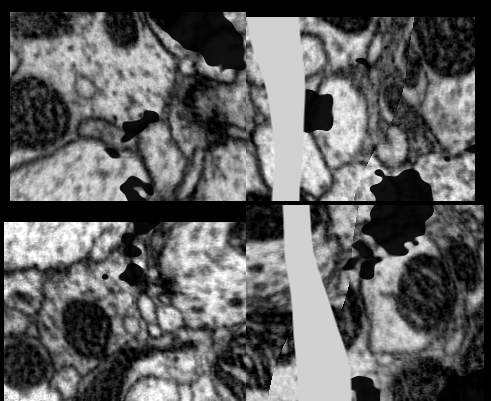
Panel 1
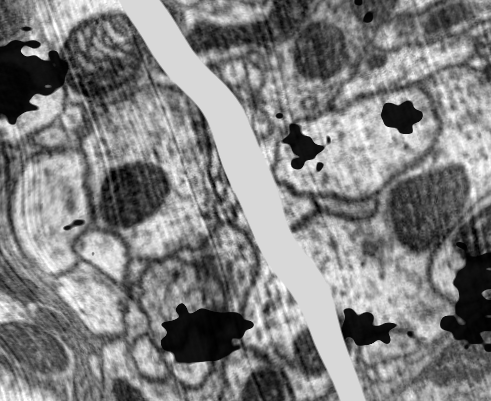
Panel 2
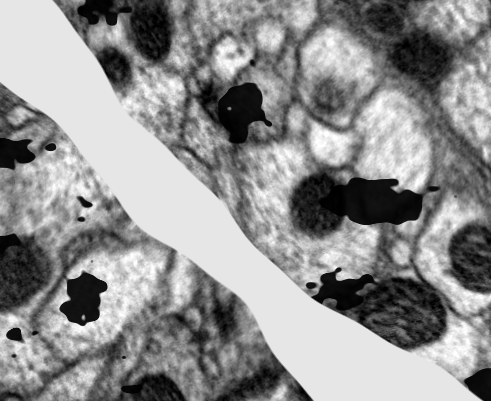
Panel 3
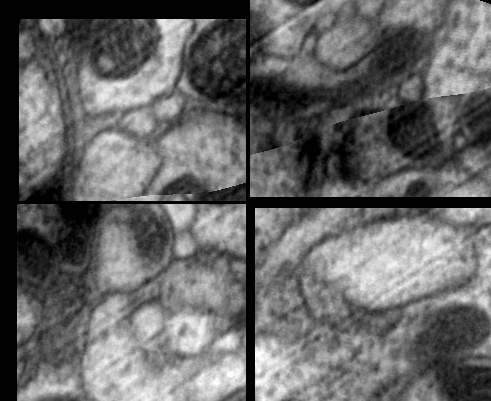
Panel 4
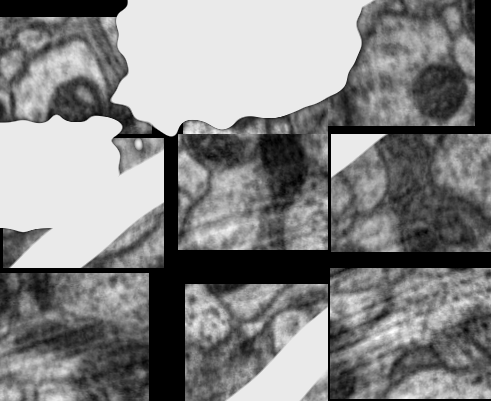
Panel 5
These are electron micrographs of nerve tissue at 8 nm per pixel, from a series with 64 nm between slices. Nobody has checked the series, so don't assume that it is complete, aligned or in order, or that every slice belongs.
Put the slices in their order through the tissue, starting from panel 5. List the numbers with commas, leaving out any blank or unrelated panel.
5, 4, 3, 2, 1

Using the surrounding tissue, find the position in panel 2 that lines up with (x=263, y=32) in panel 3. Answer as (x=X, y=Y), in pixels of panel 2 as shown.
(x=149, y=372)

